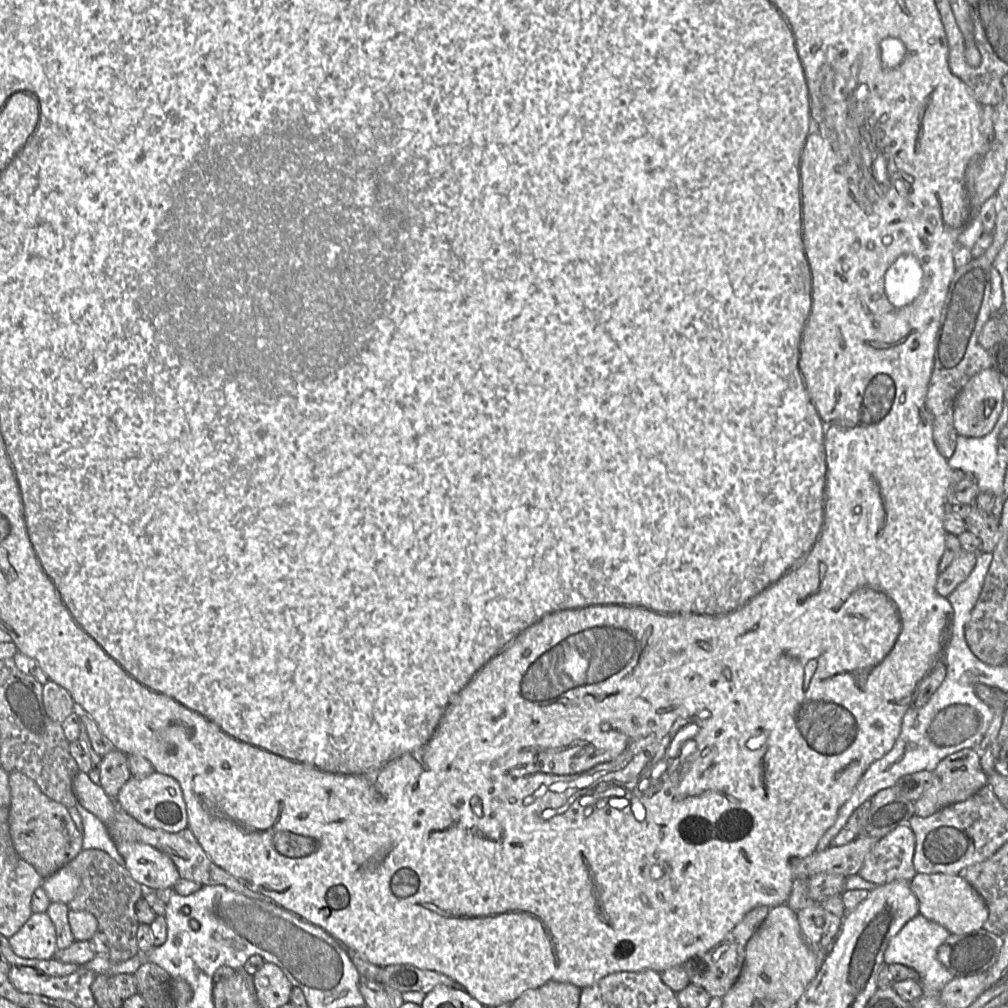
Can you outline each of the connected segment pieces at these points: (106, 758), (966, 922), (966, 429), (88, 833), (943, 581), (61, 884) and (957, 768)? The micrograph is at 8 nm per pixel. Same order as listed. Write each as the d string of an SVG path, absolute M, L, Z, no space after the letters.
M115 749L102 757L99 770L100 786L116 799L122 786L132 777L127 754Z
M916 873L909 884L919 903L919 914L943 926L951 934L966 934L982 929L987 920L988 908L984 899L959 875Z
M990 367L975 374L954 399L953 425L957 434L974 438L989 434L999 418L1003 403L1003 388L996 372Z
M80 803L76 804L83 823L83 849L100 849L109 854L116 862L124 865L124 859L117 844L108 832L108 828L96 815Z
M962 550L946 570L938 574L936 592L947 598L960 583L967 579L976 564L978 554Z
M65 865L53 875L45 878L41 888L51 902L68 904L75 897L80 884L79 875L71 867Z
M964 748L946 756L932 773L931 786L914 802L914 813L919 817L928 817L951 804L965 801L988 784L988 775L980 765L980 753L973 748Z

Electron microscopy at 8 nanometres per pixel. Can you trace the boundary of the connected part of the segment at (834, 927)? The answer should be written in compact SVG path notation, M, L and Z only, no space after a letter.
M808 903L797 911L801 933L808 945L830 951L840 933L843 918L826 911L820 903Z

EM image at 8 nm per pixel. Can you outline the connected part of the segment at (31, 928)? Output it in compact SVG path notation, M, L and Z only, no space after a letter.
M46 912L33 913L8 940L15 954L23 958L52 959L58 951L56 929Z

